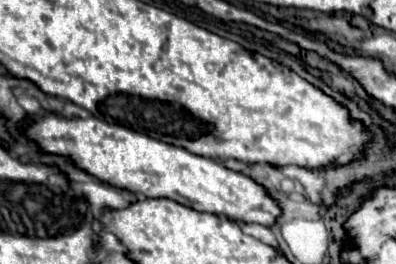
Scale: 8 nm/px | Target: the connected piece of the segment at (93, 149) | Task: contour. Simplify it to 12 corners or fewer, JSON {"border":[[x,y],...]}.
{"border":[[96,117],[28,137],[140,197],[272,227],[278,201],[214,159]]}

